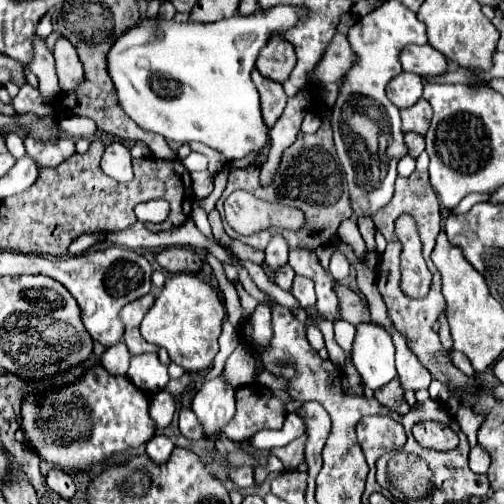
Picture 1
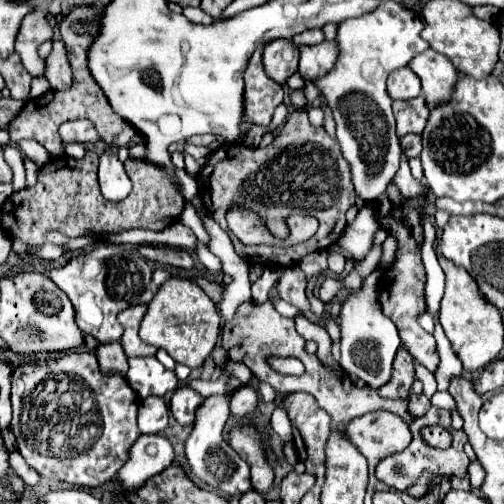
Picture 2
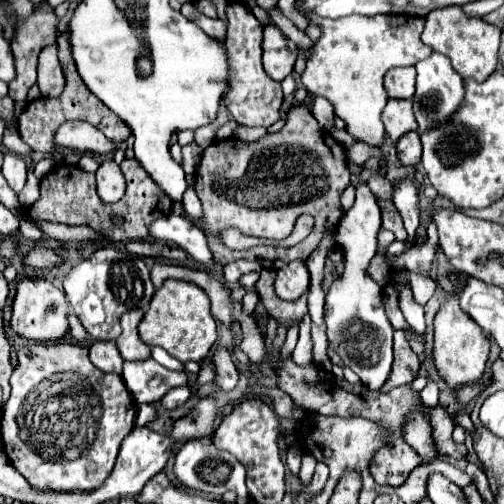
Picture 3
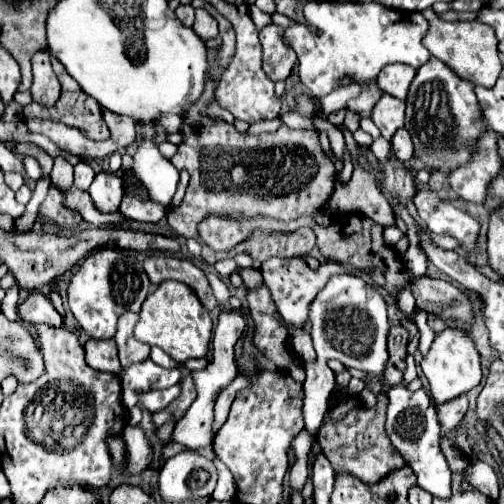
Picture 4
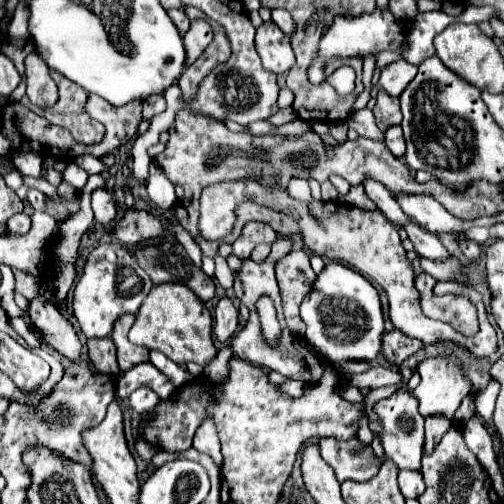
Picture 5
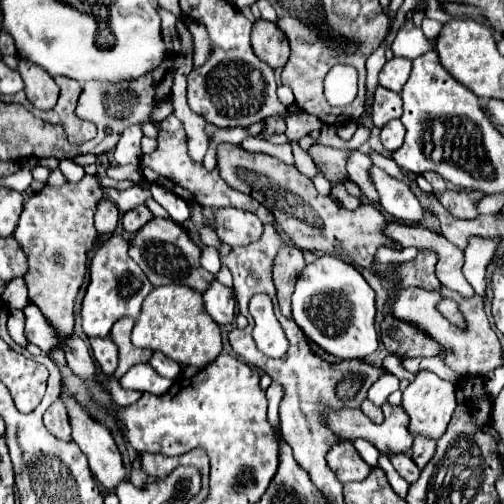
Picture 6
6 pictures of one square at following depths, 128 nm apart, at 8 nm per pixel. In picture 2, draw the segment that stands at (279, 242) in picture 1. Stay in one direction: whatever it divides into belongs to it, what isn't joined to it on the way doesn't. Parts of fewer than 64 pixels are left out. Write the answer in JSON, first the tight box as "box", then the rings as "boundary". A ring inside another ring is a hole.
{"box":[252,268,280,304],"boundary":[[[266,268],[264,274],[260,276],[260,280],[256,280],[252,284],[252,300],[256,304],[264,304],[270,298],[270,290],[274,288],[274,284],[280,280],[280,272],[278,270],[270,270]]]}

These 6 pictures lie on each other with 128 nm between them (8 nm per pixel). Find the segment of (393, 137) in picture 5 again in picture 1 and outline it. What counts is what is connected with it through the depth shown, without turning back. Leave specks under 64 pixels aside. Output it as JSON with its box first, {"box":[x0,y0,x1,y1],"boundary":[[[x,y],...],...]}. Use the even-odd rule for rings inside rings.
{"box":[404,132,426,158],"boundary":[[[408,132],[408,134],[404,134],[404,140],[406,140],[406,144],[408,144],[408,154],[412,156],[412,158],[418,158],[422,152],[424,152],[424,146],[426,146],[426,142],[424,142],[424,136],[420,136],[420,134],[416,134],[416,132]]]}

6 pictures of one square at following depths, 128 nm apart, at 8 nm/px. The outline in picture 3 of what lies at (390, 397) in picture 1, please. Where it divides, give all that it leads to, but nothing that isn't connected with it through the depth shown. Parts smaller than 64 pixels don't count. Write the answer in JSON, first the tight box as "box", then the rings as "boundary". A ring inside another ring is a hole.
{"box":[380,330,420,392],"boundary":[[[396,330],[394,332],[394,364],[392,364],[392,372],[390,372],[390,378],[384,382],[384,386],[380,390],[390,392],[396,386],[410,384],[416,378],[418,368],[420,368],[420,360],[412,352],[406,334],[402,330]]]}

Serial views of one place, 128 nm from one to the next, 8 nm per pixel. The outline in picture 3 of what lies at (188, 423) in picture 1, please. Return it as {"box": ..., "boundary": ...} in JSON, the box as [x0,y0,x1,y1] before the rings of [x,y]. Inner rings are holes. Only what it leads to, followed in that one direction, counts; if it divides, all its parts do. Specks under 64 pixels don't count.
{"box":[162,388,192,410],"boundary":[[[174,388],[174,390],[170,390],[170,392],[162,398],[162,408],[168,408],[168,410],[178,408],[178,406],[182,406],[184,402],[188,402],[190,396],[192,396],[192,390],[190,390],[190,388]]]}

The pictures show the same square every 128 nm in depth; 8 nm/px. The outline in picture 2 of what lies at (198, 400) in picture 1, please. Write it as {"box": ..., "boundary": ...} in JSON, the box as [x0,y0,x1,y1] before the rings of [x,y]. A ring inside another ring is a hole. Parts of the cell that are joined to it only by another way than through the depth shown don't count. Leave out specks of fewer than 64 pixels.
{"box":[186,396,252,496],"boundary":[[[208,396],[196,408],[196,420],[192,426],[192,434],[186,440],[186,456],[192,474],[216,488],[216,492],[224,496],[242,496],[244,492],[252,490],[250,486],[250,468],[248,464],[230,448],[224,440],[224,426],[230,418],[230,398],[228,396]]]}

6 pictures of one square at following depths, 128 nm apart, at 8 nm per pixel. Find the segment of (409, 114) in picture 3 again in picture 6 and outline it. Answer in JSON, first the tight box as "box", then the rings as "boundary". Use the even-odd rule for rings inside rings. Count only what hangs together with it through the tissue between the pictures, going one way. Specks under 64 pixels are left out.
{"box":[372,86,402,128],"boundary":[[[378,86],[372,108],[374,108],[374,126],[382,128],[386,122],[400,118],[400,112],[402,112],[400,96],[396,92],[390,92],[390,90]]]}

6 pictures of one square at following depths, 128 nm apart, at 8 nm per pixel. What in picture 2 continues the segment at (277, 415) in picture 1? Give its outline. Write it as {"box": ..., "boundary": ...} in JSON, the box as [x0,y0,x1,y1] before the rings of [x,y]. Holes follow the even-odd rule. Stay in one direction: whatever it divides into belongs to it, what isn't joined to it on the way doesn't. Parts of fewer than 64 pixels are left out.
{"box":[230,386,258,418],"boundary":[[[240,386],[238,390],[234,391],[230,398],[230,410],[234,418],[244,418],[252,412],[256,412],[258,408],[258,392],[252,386]]]}

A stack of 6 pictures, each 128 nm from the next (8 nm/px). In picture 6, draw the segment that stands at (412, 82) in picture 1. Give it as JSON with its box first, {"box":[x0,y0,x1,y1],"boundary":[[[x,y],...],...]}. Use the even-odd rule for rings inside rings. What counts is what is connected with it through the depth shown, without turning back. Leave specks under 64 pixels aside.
{"box":[380,58,412,92],"boundary":[[[392,58],[380,70],[380,86],[388,88],[392,92],[400,92],[402,86],[408,82],[410,72],[412,72],[412,60]]]}

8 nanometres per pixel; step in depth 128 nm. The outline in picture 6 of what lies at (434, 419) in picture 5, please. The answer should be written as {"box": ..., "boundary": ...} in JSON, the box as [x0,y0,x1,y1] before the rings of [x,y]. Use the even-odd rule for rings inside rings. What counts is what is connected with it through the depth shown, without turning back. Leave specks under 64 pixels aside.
{"box":[412,436,436,468],"boundary":[[[416,436],[414,446],[412,446],[412,460],[420,468],[424,468],[434,456],[434,450],[436,450],[436,440],[428,440],[426,436]]]}

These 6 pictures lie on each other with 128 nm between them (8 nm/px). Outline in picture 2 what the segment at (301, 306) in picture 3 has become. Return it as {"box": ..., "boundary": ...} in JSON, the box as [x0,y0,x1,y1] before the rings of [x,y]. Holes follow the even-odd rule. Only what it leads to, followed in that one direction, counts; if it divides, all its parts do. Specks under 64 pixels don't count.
{"box":[299,250,328,280],"boundary":[[[319,250],[308,254],[300,261],[299,267],[304,272],[307,280],[311,279],[318,272],[328,269],[327,252]]]}

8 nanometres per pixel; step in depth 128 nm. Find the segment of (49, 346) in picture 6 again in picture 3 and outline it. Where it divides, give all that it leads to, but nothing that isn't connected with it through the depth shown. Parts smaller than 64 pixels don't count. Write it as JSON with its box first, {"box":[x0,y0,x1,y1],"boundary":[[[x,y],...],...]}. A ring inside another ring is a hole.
{"box":[10,278,70,342],"boundary":[[[20,278],[16,282],[16,294],[12,298],[12,318],[10,318],[10,330],[24,338],[34,342],[48,342],[48,340],[62,340],[62,336],[68,332],[68,312],[70,304],[66,300],[66,294],[58,290],[48,280],[36,280],[36,278]]]}

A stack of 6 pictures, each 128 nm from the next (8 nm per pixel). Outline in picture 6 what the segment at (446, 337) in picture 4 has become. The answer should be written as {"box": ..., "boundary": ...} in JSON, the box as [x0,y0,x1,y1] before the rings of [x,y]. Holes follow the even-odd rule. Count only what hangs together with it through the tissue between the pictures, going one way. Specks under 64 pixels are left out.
{"box":[402,370,456,440],"boundary":[[[428,370],[418,372],[414,382],[402,392],[402,406],[410,416],[410,432],[414,436],[422,434],[426,438],[438,440],[444,434],[448,420],[456,408],[456,384],[442,380],[440,376],[428,372]]]}

